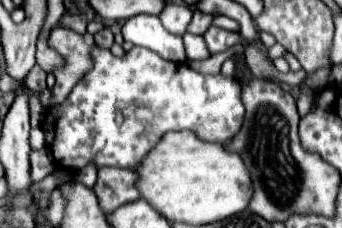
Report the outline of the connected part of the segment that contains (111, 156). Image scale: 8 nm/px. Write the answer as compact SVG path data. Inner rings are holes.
M94 44L90 56L92 70L80 78L64 104L46 112L42 124L56 164L68 172L72 172L72 162L136 170L170 130L192 130L208 142L228 144L244 124L242 90L234 76L204 76L138 46L118 58Z

